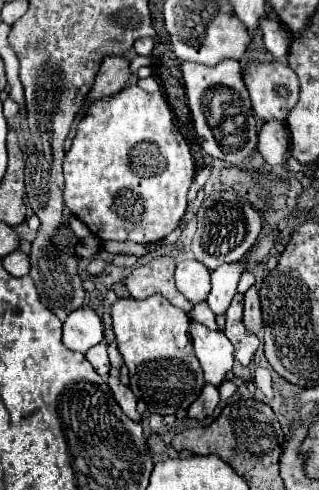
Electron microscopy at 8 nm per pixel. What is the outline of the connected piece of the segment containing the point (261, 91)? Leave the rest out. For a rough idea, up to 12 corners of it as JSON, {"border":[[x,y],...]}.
{"border":[[282,63],[244,71],[262,121],[286,121],[298,103],[298,77]]}

